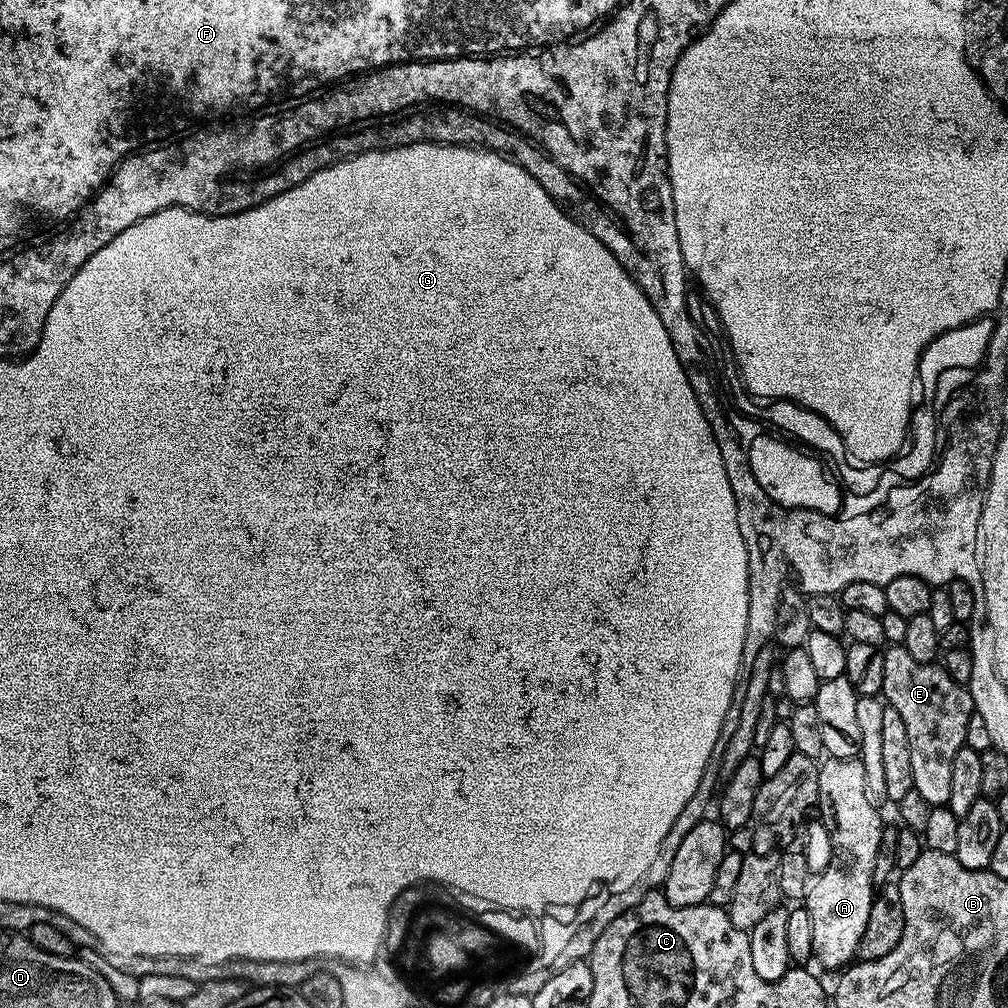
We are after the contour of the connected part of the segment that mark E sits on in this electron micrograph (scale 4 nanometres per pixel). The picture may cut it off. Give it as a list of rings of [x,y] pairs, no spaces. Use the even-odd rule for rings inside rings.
[[[903,646],[889,647],[884,652],[884,665],[886,674],[882,696],[887,707],[898,710],[898,714],[902,714],[902,722],[906,722],[906,738],[910,738],[910,774],[914,774],[912,787],[915,795],[920,795],[928,806],[947,805],[956,787],[954,757],[958,755],[959,748],[965,747],[967,723],[974,713],[972,695],[939,663],[918,662]]]

